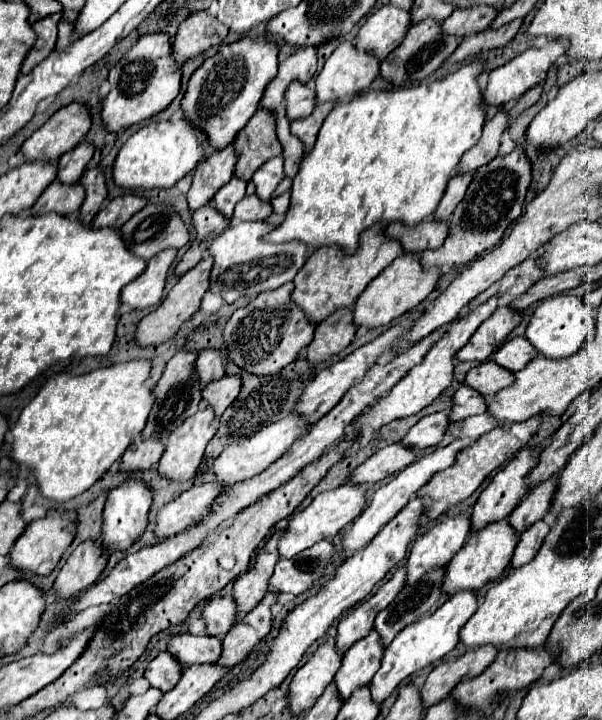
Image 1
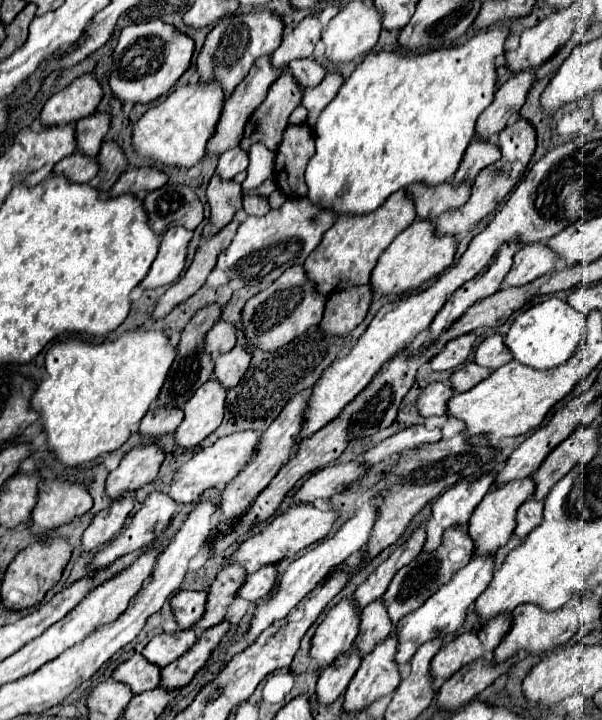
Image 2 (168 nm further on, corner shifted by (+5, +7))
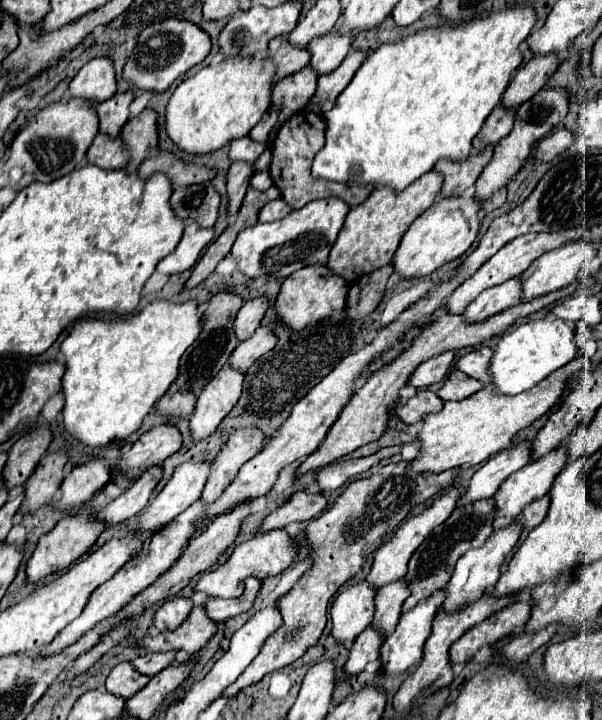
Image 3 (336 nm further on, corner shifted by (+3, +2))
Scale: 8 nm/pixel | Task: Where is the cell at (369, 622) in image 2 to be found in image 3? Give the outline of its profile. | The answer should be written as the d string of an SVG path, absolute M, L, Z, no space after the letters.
M402 579L378 589L376 613L374 613L372 625L380 629L382 635L390 635L396 629L398 619L402 615L402 603L408 599L408 595L410 595L410 589Z

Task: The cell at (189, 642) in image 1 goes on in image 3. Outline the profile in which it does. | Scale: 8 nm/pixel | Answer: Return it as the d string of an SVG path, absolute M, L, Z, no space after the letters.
M152 653L152 655L140 655L132 661L134 669L142 675L154 677L156 673L160 673L162 669L166 669L174 659L174 653Z

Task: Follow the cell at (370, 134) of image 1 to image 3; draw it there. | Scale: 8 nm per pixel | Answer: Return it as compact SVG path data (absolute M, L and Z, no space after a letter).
M514 5L464 25L426 27L400 41L380 45L356 71L350 85L338 97L338 105L324 115L328 125L326 145L314 159L312 175L348 185L390 185L402 191L428 173L440 157L468 157L472 139L500 103L512 73L522 63L520 43L530 35L536 21L532 5Z

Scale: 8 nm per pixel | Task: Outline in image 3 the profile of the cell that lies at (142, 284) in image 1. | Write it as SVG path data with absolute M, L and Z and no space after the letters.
M196 221L188 223L178 247L158 263L156 271L164 275L174 275L190 269L196 263L200 251L212 241L212 237L214 229L202 229Z

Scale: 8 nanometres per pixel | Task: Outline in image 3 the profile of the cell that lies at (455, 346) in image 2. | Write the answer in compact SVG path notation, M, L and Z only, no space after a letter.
M444 351L444 353L436 355L436 357L430 357L428 361L420 363L414 369L414 373L410 375L410 385L416 387L416 389L424 389L424 387L428 387L432 383L442 381L446 377L452 361L454 361L452 351Z

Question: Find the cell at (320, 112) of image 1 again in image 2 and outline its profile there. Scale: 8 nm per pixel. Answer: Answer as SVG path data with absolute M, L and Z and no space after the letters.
M330 74L326 76L316 88L310 88L310 90L304 90L304 96L302 96L302 106L308 110L308 118L306 118L306 126L314 128L316 126L316 120L318 120L318 114L324 110L324 106L332 100L332 96L338 92L338 88L342 86L344 78L338 76L338 74Z

